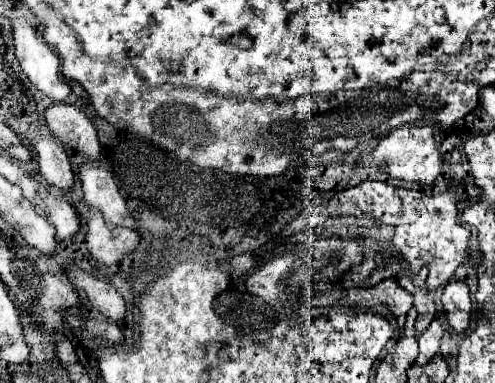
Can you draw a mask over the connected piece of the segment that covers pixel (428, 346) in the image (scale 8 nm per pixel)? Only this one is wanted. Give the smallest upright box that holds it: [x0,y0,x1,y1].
[417,316,443,364]

